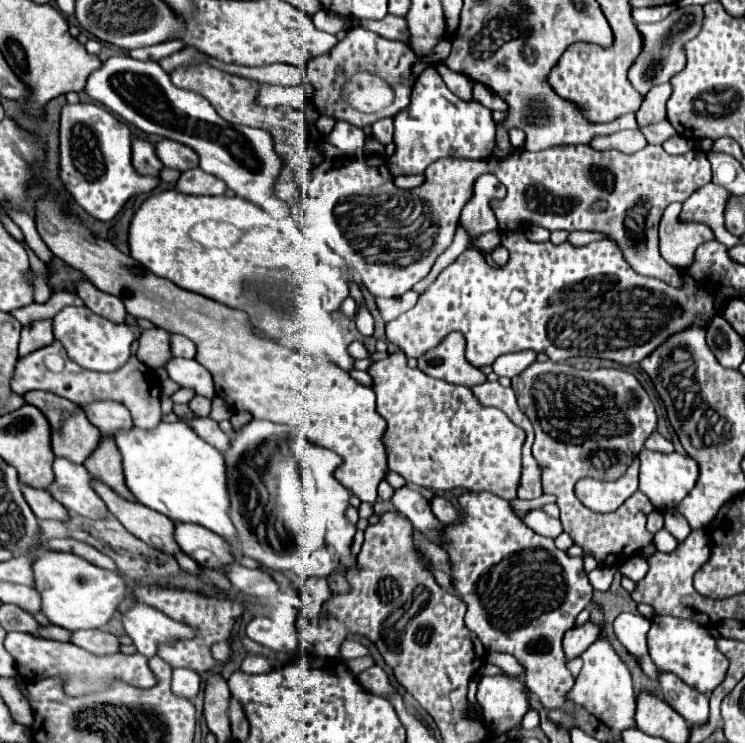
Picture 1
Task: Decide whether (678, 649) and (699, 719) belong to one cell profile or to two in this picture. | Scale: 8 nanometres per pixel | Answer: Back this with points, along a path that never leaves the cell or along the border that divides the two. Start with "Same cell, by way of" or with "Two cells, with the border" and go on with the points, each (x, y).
Two cells, with the border (660, 673), (674, 674), (678, 679), (682, 679), (687, 686), (710, 697)

